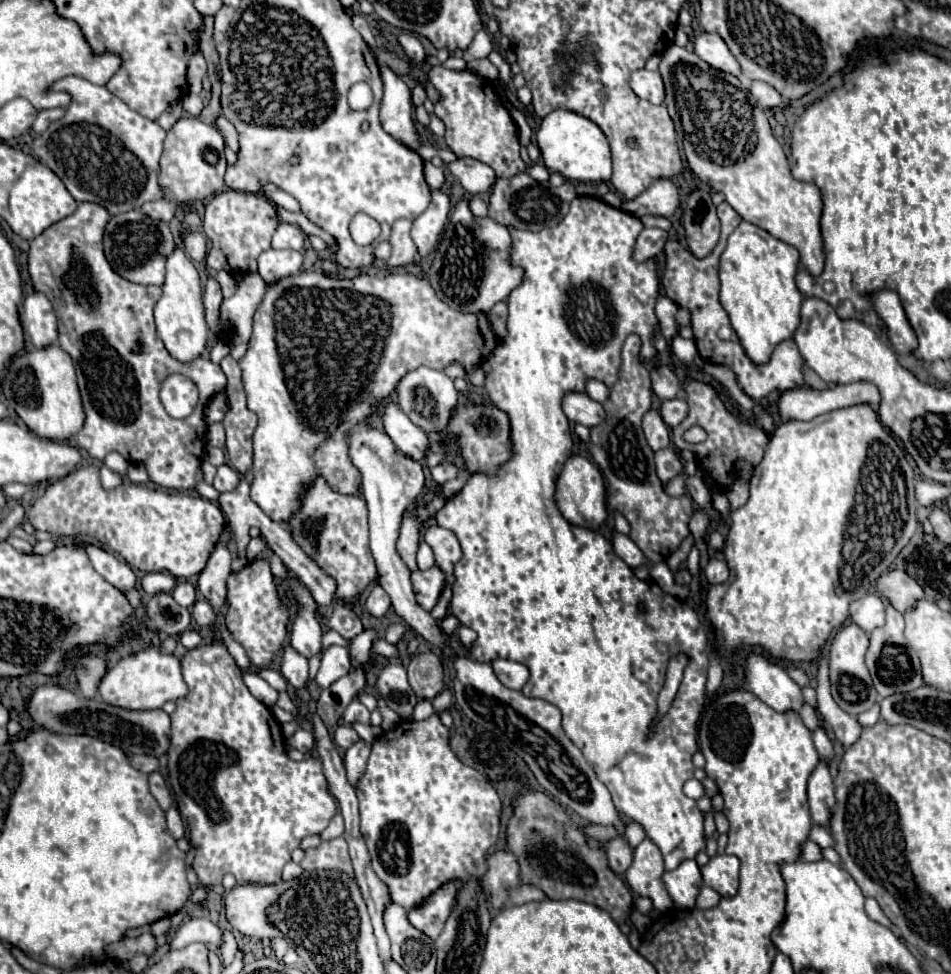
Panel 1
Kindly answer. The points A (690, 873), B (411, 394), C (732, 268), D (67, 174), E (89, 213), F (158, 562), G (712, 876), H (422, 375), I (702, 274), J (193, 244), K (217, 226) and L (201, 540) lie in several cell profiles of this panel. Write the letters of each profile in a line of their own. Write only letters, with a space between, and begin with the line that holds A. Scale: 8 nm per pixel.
A
B H
C
D
E
F L
G
I
J
K

